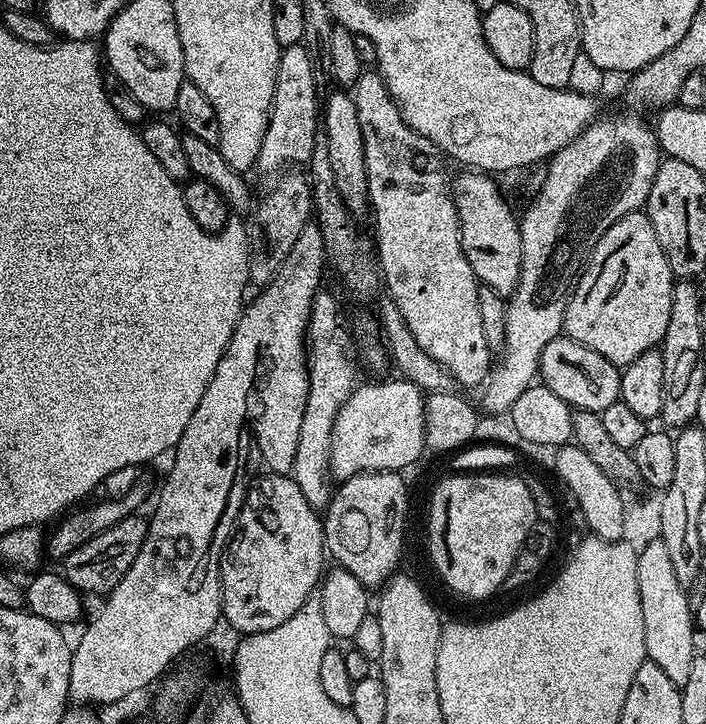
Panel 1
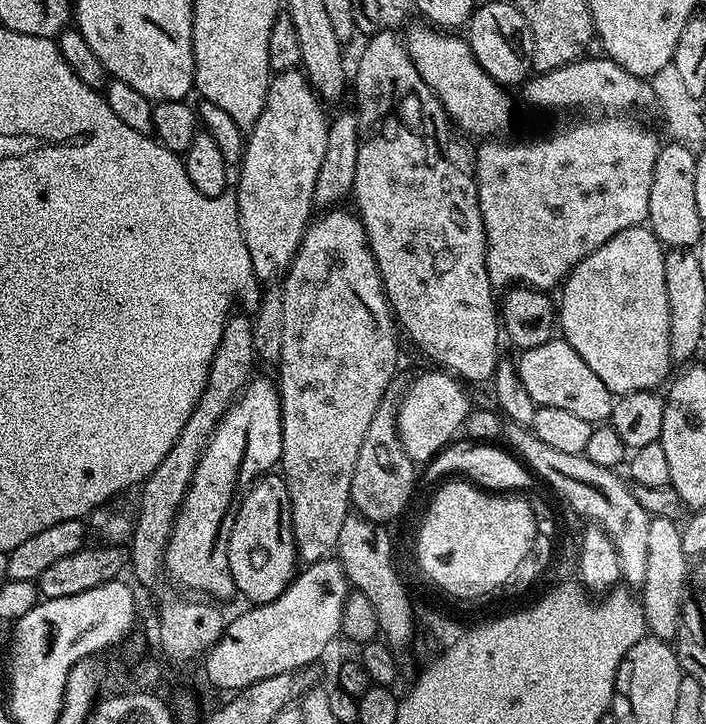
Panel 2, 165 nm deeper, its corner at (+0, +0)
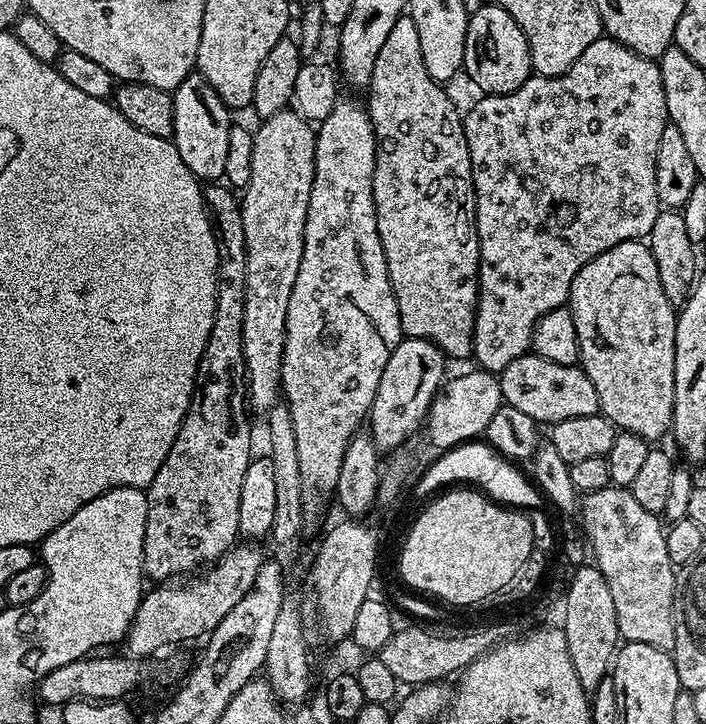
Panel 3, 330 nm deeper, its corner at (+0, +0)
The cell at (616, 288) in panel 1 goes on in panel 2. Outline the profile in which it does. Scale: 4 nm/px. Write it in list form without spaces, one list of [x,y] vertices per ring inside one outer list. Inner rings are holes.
[[[627,228],[614,234],[614,238],[578,262],[563,281],[564,293],[560,300],[558,296],[559,331],[563,339],[578,350],[582,362],[586,362],[586,366],[602,378],[613,397],[659,389],[659,384],[663,385],[669,379],[668,371],[674,368],[670,358],[670,302],[666,298],[665,251],[665,245],[661,244],[651,228]]]

